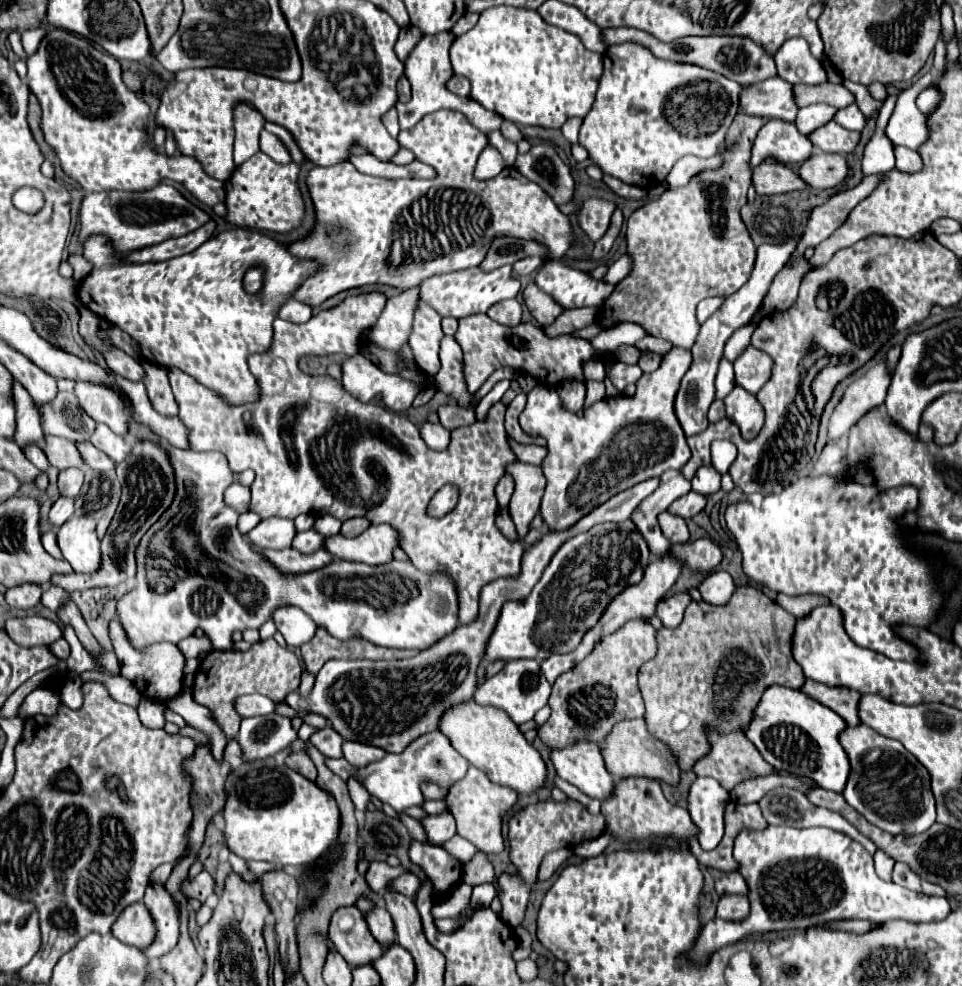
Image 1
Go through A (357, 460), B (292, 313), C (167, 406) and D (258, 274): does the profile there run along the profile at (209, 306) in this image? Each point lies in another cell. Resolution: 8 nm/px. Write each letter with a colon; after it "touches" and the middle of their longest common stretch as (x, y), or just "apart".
A: touches (249, 370)
B: touches (281, 305)
C: touches (161, 366)
D: touches (263, 279)

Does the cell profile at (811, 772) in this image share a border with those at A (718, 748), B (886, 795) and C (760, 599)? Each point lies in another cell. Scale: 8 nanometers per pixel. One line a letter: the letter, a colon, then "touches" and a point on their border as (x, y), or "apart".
A: touches (759, 751)
B: touches (846, 755)
C: touches (760, 699)

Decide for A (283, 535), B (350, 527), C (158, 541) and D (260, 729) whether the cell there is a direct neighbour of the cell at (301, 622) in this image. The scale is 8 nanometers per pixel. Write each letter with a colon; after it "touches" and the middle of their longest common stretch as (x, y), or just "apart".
A: apart
B: apart
C: touches (298, 607)
D: apart

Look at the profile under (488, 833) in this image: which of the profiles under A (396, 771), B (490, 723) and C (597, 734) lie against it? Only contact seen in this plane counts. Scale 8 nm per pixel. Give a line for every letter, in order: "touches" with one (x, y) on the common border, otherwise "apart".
A: touches (460, 778)
B: touches (494, 781)
C: apart

